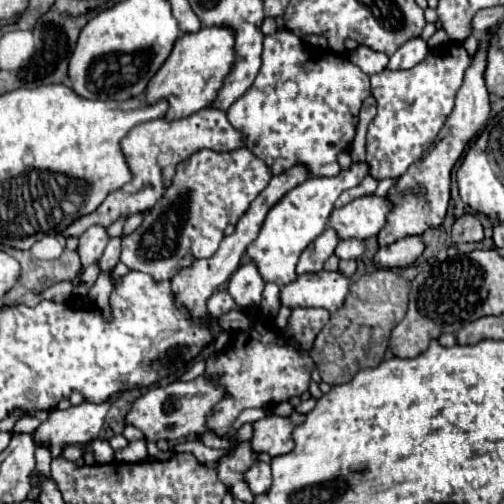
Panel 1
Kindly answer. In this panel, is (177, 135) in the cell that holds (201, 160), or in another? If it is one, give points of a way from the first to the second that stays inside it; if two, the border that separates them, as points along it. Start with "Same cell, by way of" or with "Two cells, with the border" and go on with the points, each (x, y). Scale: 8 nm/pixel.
Two cells, with the border (161, 197), (171, 185), (176, 167), (182, 161), (188, 159), (190, 155), (196, 153), (197, 150), (213, 149), (214, 151), (228, 152), (244, 146)

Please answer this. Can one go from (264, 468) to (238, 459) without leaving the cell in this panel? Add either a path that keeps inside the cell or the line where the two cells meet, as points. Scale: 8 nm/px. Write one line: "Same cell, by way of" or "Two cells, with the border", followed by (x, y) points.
Two cells, with the border (253, 496), (248, 484), (245, 482), (244, 473), (257, 460)

